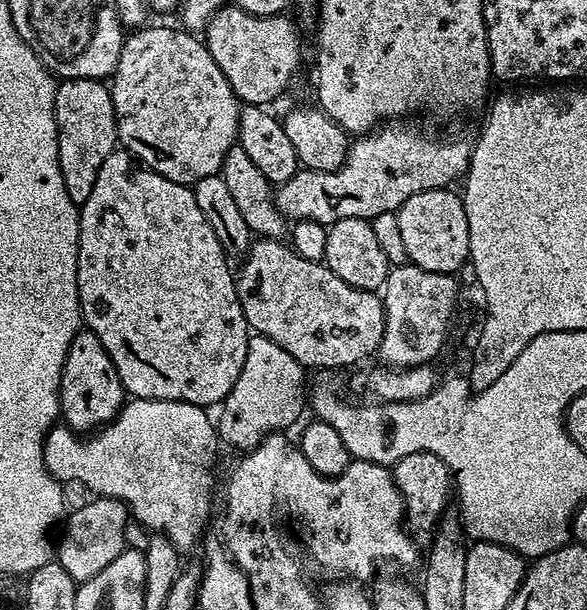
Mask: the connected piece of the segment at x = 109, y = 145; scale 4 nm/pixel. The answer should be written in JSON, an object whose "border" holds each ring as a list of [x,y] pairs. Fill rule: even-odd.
{"border":[[[60,80],[56,85],[54,110],[58,126],[58,162],[66,182],[66,194],[79,206],[90,198],[102,162],[118,148],[112,89],[104,80]]]}

